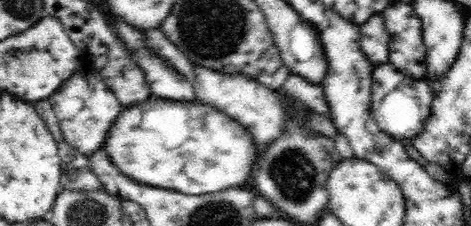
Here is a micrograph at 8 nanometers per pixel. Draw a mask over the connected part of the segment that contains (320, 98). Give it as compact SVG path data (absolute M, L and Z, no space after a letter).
M289 73L282 86L286 95L291 95L305 103L312 112L330 116L327 99L321 85L315 85L313 82L305 80L302 76Z

